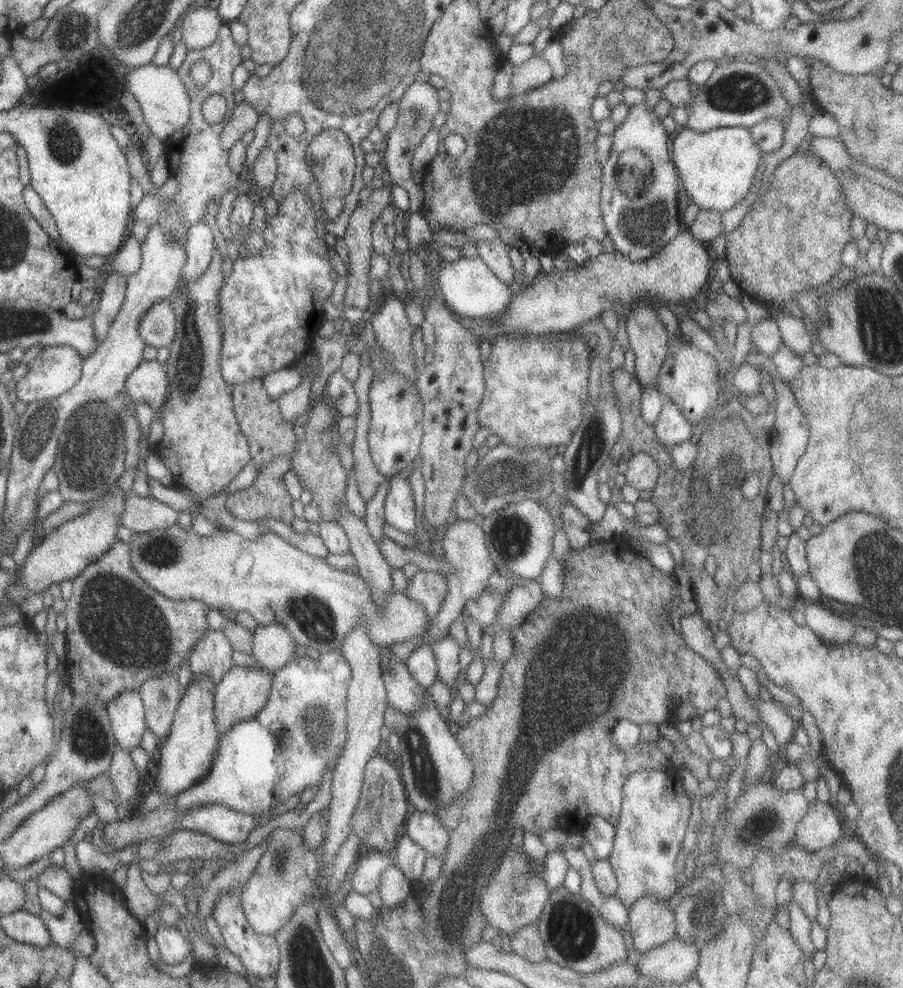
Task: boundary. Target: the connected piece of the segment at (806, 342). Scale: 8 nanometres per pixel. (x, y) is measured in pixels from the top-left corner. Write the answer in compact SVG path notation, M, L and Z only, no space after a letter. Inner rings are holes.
M776 316L780 342L799 356L809 352L811 346L811 327L799 316Z

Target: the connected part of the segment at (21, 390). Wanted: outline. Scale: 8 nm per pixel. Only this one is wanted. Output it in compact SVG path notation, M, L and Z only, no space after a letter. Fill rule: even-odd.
M68 346L44 347L34 359L26 364L29 368L26 375L15 383L16 400L29 404L38 400L57 398L78 381L81 359L78 352Z

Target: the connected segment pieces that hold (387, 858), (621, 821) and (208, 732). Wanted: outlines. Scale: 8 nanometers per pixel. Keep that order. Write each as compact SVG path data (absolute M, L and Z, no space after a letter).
M393 850L392 852L371 851L371 854L357 858L350 868L352 871L352 876L349 879L350 890L363 896L375 891L381 873L389 866L393 866Z
M638 770L630 774L623 783L612 849L606 861L610 864L616 878L616 889L612 895L627 909L646 894L656 900L668 900L676 891L679 870L676 869L675 860L677 860L677 854L682 852L684 833L687 822L691 818L692 800L688 800L688 796L684 794L682 788L679 788L679 784L676 784L675 773L676 770L672 774L654 770Z
M206 676L192 678L188 687L182 691L177 709L172 716L172 721L166 734L165 742L159 749L159 761L154 776L152 790L156 790L160 796L176 796L181 791L191 788L194 783L201 780L211 766L212 760L217 755L219 732L216 731L213 712L213 691L215 684L211 684Z

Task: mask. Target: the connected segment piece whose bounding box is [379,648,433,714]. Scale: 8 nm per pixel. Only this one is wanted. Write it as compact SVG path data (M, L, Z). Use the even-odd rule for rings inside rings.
M379 648L380 670L383 686L386 690L386 704L397 713L416 712L424 702L433 698L412 678L405 663L388 652L390 648Z

